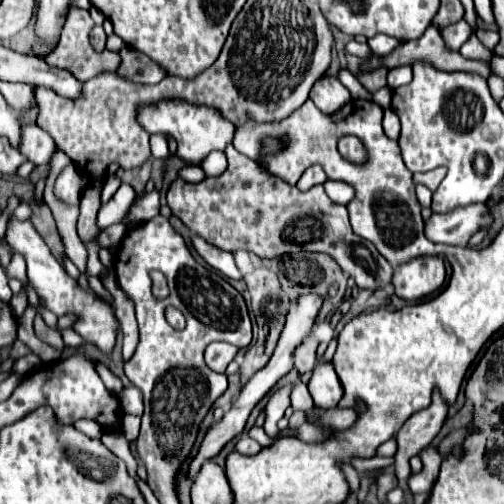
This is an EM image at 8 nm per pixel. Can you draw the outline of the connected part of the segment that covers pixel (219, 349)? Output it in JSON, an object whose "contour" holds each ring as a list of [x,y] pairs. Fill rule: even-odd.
{"contour":[[[211,343],[205,349],[205,363],[217,373],[225,373],[227,365],[235,359],[237,351],[239,349],[235,345],[229,345],[229,343]]]}

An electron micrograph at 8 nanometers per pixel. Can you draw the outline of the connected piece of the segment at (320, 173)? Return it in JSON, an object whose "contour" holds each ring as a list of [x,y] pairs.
{"contour":[[[311,165],[311,167],[301,175],[297,187],[299,187],[301,191],[307,191],[307,189],[311,189],[313,185],[321,185],[321,183],[325,183],[325,181],[327,181],[327,175],[325,175],[323,167],[321,167],[321,165]]]}

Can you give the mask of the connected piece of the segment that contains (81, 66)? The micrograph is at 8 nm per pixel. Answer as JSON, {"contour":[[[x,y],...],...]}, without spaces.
{"contour":[[[73,9],[69,13],[69,19],[63,27],[63,33],[61,33],[61,41],[59,45],[55,47],[55,51],[51,55],[47,55],[47,63],[49,65],[55,65],[55,67],[61,67],[61,69],[69,69],[75,77],[79,77],[79,81],[85,82],[101,72],[114,71],[121,62],[119,53],[108,50],[108,54],[99,54],[93,47],[91,47],[91,41],[89,41],[89,33],[91,29],[95,27],[89,11],[83,11],[83,9]]]}

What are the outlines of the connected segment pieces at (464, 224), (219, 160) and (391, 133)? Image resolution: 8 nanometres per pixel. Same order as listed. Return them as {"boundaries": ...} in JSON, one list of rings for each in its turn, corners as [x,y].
{"boundaries":[[[[471,205],[467,209],[455,209],[455,213],[431,215],[425,223],[425,235],[433,243],[467,247],[471,233],[483,225],[483,205]]],[[[209,153],[203,159],[201,167],[207,173],[207,177],[219,177],[227,169],[227,157],[223,153]]],[[[391,109],[385,111],[383,129],[385,129],[385,135],[387,135],[389,139],[397,139],[397,137],[399,137],[399,117],[397,117]]]]}

